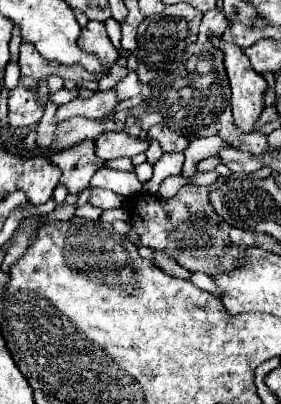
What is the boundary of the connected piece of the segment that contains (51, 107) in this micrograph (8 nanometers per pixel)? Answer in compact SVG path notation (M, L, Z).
M47 104L45 106L45 110L43 110L43 118L39 120L39 124L37 124L37 144L39 146L49 146L51 142L53 142L53 136L55 136L55 128L57 128L57 124L53 122L53 116L55 116L55 112L57 112L57 104Z

